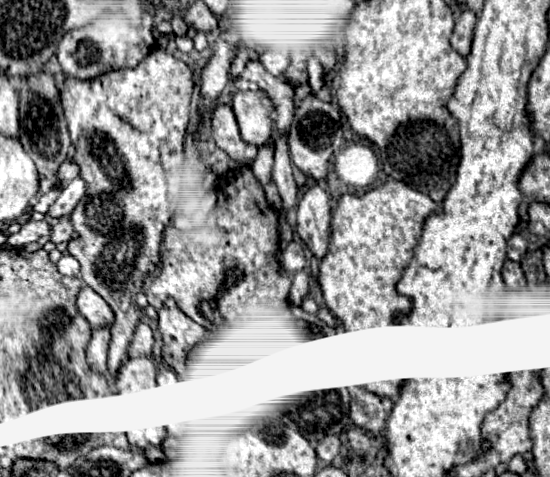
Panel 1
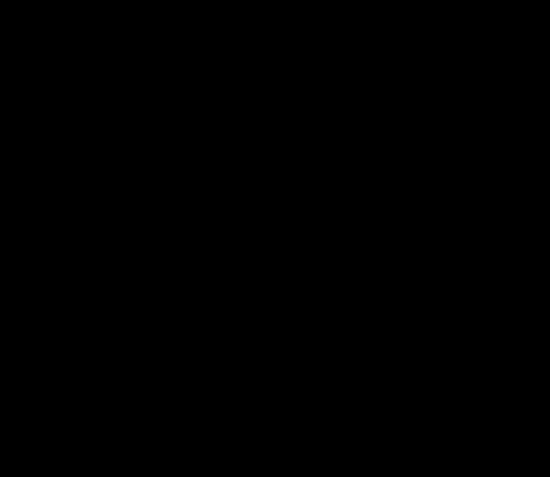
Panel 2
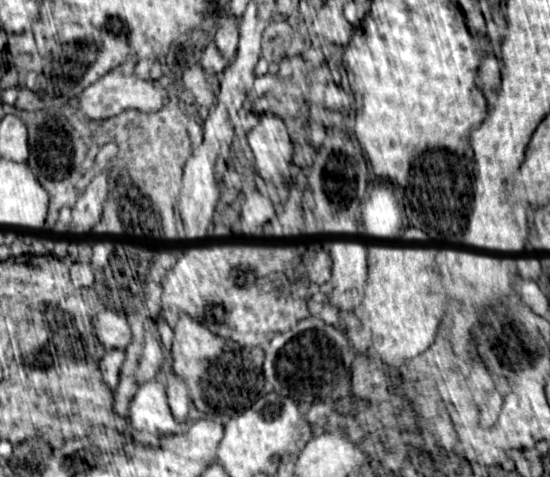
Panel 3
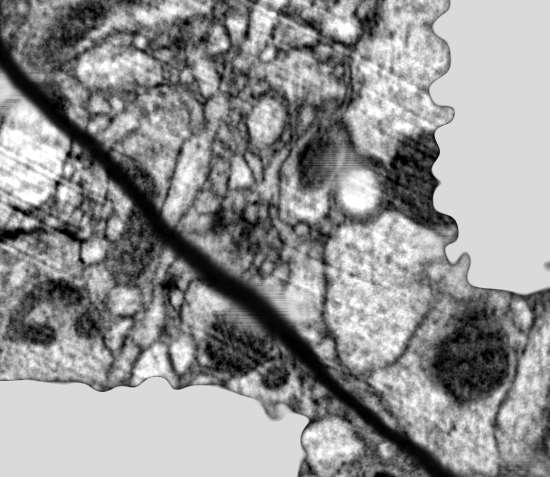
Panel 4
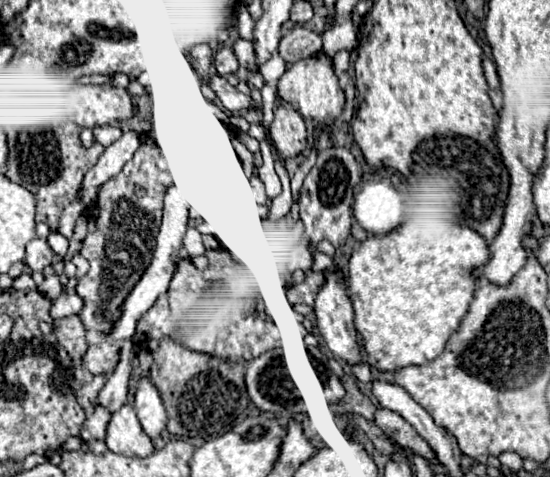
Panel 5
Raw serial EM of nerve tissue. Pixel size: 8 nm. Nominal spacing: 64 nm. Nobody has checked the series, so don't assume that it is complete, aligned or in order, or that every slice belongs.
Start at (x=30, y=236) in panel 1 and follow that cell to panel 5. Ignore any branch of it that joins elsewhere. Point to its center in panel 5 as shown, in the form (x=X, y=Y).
(x=39, y=256)

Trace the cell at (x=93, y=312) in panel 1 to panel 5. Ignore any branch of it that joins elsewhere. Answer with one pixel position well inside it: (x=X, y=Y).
(x=102, y=358)

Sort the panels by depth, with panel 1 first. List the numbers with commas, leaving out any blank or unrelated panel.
1, 3, 4, 5

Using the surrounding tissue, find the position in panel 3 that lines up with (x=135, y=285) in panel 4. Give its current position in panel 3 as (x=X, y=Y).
(x=125, y=314)

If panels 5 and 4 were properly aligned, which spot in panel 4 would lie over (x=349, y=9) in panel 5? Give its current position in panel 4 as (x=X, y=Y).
(x=351, y=4)

